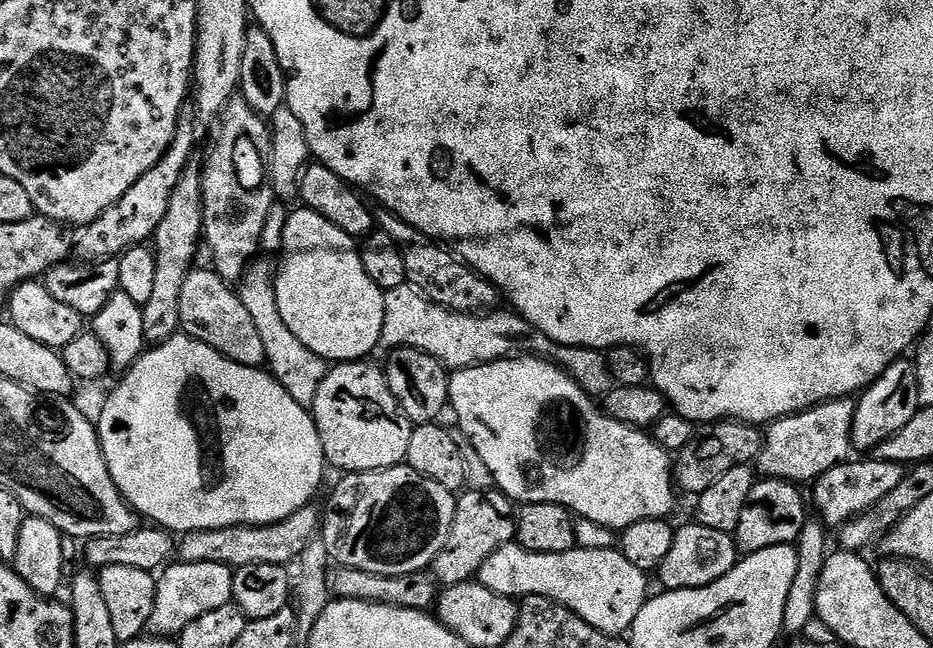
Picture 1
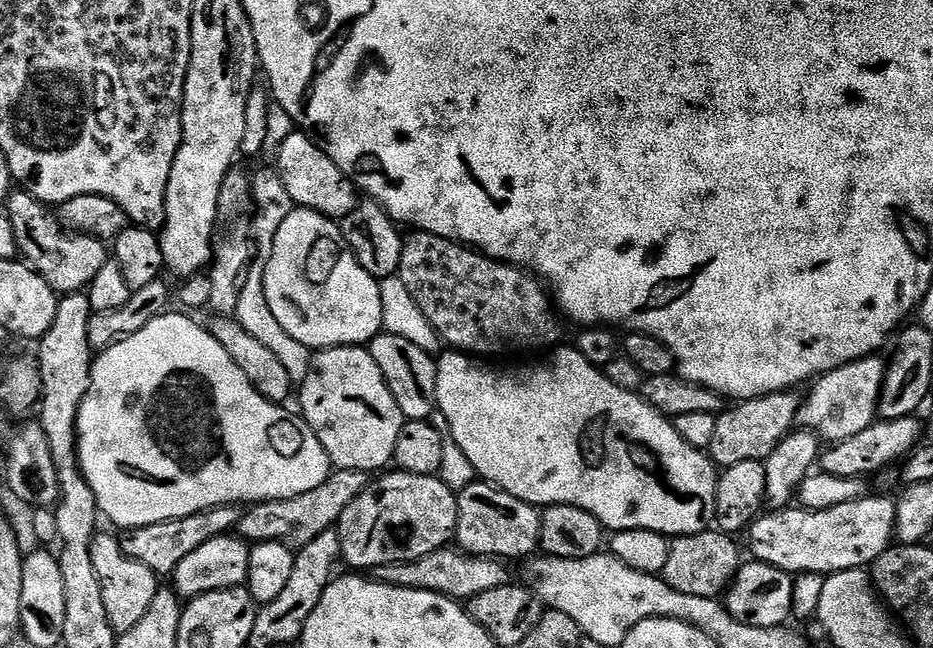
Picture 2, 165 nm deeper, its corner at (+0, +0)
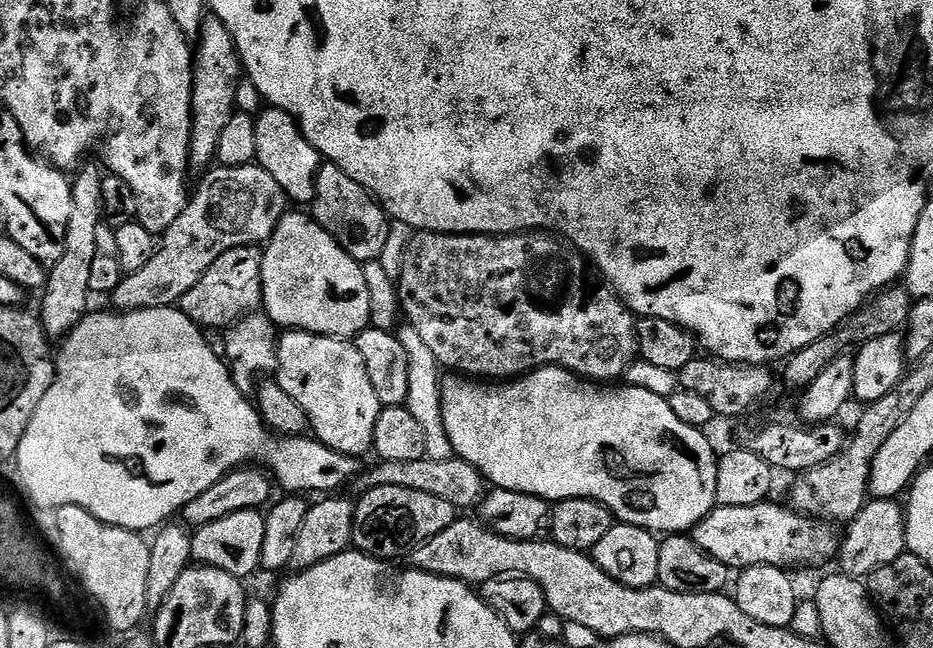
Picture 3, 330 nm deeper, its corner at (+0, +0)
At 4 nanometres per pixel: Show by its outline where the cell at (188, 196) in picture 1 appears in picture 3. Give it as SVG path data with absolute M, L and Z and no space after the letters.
M212 18L205 23L202 29L202 37L204 36L204 41L201 42L200 48L198 44L198 51L194 56L194 89L192 94L192 138L194 141L194 152L195 155L200 155L202 159L208 160L213 155L214 157L217 155L218 149L220 147L220 140L224 134L224 128L227 127L229 122L231 122L234 113L237 111L236 105L236 95L239 92L239 88L242 85L242 61L240 59L240 54L236 50L236 41L232 39L232 32L227 28L224 23L218 18Z

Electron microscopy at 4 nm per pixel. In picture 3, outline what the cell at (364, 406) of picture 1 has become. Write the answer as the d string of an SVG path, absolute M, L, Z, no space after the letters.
M288 330L278 340L278 383L292 400L308 411L311 423L317 428L321 444L336 452L364 458L373 451L376 443L376 427L382 411L382 401L370 376L370 370L351 339L339 336L319 336L313 332Z

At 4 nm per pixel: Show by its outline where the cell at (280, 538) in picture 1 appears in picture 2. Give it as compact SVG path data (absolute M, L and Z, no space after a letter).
M336 468L322 482L322 486L308 491L306 494L298 494L294 498L285 500L264 500L260 504L253 504L241 515L238 525L238 535L241 540L247 540L249 545L262 542L282 542L299 550L305 548L318 534L331 532L340 523L340 515L366 490L370 483L369 473L358 470L346 470Z

